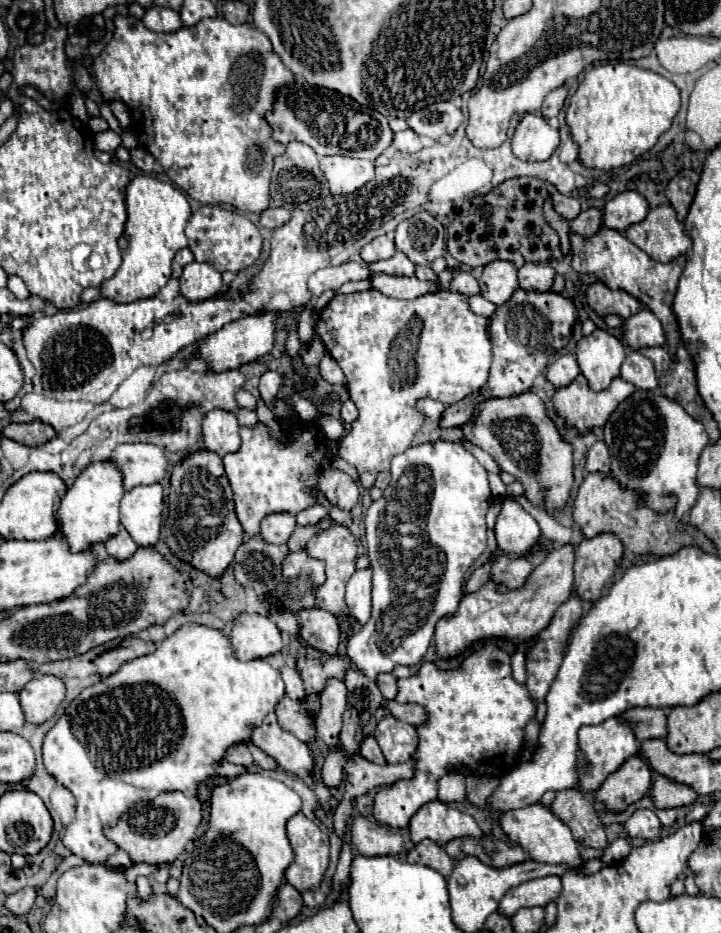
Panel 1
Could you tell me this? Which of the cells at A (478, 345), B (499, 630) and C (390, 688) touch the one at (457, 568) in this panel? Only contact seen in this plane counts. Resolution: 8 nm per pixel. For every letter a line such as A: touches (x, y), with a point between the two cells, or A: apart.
A: touches (396, 455)
B: touches (445, 616)
C: touches (381, 674)

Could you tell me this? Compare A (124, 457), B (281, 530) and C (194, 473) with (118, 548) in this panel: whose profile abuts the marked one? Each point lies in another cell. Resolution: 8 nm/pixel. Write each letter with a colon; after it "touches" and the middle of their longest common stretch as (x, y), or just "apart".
A: apart
B: apart
C: apart

